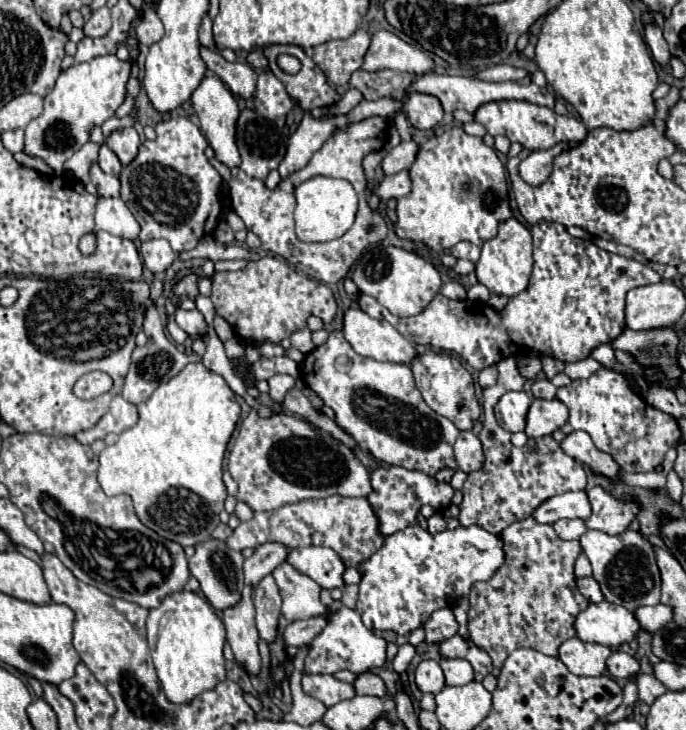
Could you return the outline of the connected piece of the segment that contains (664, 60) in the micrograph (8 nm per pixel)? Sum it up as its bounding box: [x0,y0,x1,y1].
[646,25,670,71]

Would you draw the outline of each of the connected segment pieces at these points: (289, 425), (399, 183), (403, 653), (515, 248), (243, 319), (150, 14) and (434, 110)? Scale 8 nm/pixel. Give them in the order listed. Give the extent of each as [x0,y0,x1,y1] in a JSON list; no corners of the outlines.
[[228,411,372,511],[376,169,412,201],[392,643,416,673],[476,217,534,295],[214,255,338,345],[136,9,164,45],[406,93,442,129]]

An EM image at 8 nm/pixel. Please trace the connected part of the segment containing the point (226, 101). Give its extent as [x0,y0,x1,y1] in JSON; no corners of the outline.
[192,77,240,169]

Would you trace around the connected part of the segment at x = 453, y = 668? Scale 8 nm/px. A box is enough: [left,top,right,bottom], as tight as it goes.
[440,659,474,685]

